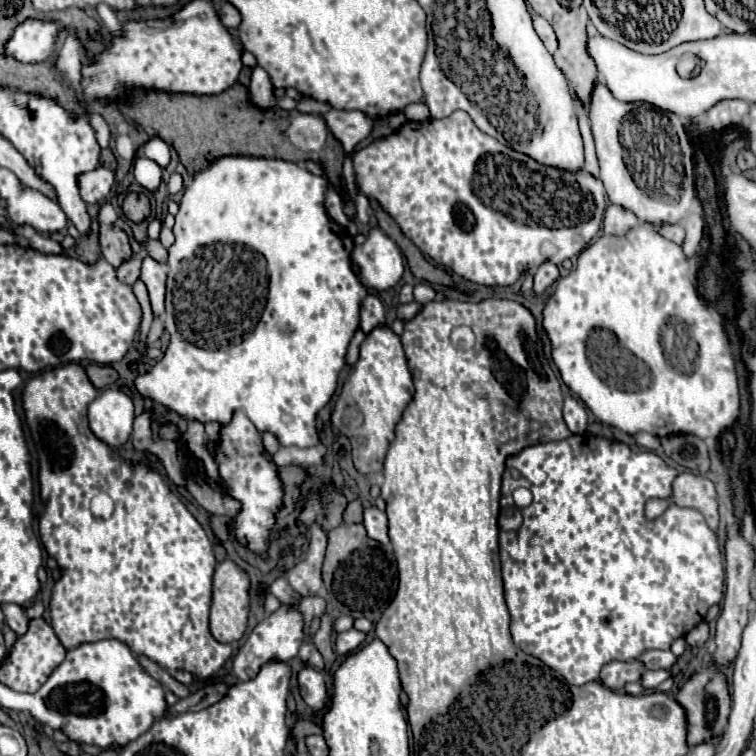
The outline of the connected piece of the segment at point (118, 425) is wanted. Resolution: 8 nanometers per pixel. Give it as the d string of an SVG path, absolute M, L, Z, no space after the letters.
M117 388L103 390L89 404L89 428L105 444L123 446L133 428L133 400Z

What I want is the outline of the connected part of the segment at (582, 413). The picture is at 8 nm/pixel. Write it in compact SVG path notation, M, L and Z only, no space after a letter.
M573 396L565 398L565 406L563 406L563 418L567 422L567 428L573 434L581 434L587 430L587 410L579 400L575 400Z

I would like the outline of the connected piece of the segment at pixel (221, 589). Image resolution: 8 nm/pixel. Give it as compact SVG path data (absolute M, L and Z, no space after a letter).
M223 560L217 564L213 574L213 600L211 600L211 616L209 616L209 628L217 642L229 644L243 636L247 626L247 614L249 614L249 578L247 574L237 568L231 560Z

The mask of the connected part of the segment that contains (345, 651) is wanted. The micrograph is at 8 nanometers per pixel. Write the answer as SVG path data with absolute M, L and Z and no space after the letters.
M347 630L347 632L341 632L337 636L337 642L335 642L335 648L341 656L349 656L351 652L359 650L363 644L365 644L365 632L359 632L359 630Z

